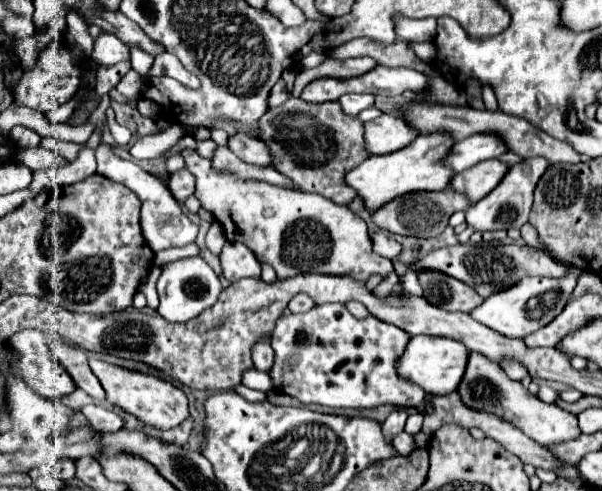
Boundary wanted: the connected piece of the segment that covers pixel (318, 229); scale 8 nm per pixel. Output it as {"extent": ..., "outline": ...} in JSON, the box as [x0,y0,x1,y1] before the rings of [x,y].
{"extent":[182,149,394,281],"outline":[[[192,149],[182,151],[182,157],[186,159],[186,169],[196,175],[196,197],[200,199],[202,207],[208,209],[222,223],[228,241],[238,241],[250,247],[260,261],[274,267],[278,279],[286,279],[286,277],[294,277],[298,273],[310,271],[310,273],[348,275],[358,281],[366,281],[370,273],[380,273],[382,277],[386,277],[394,269],[390,259],[380,257],[378,253],[372,251],[372,241],[368,237],[366,223],[356,213],[352,213],[346,205],[338,205],[318,193],[290,191],[268,183],[236,179],[230,173],[218,173],[212,169],[210,159],[200,157]]]}

